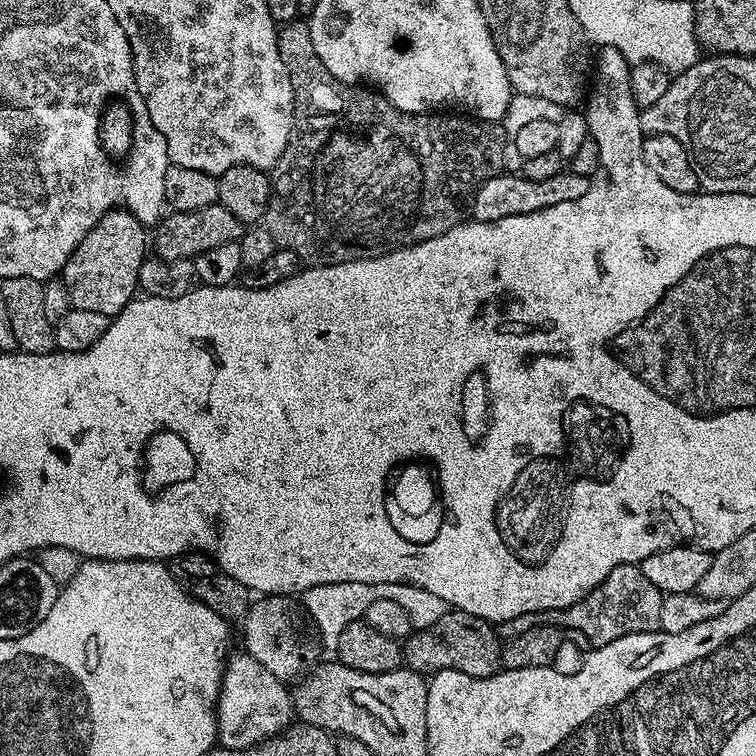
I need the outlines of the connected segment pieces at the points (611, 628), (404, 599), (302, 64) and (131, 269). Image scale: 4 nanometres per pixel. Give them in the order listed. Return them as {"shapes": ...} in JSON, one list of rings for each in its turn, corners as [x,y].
{"shapes":[[[[619,564],[590,590],[574,606],[561,608],[558,612],[531,612],[530,614],[518,614],[518,618],[510,618],[506,622],[495,625],[496,632],[500,635],[501,641],[510,638],[518,638],[525,630],[534,630],[540,624],[551,623],[562,628],[573,628],[582,634],[586,634],[589,645],[599,646],[609,644],[626,634],[638,634],[639,632],[658,632],[662,622],[662,602],[664,593],[654,586],[642,574],[639,564]]],[[[330,582],[322,586],[314,586],[302,593],[302,608],[310,617],[311,623],[313,620],[317,630],[320,631],[319,643],[323,647],[325,644],[328,650],[332,650],[335,649],[338,638],[347,624],[361,619],[370,606],[370,602],[378,602],[378,598],[398,602],[398,606],[402,606],[406,610],[406,614],[414,626],[438,622],[438,618],[442,618],[442,614],[450,611],[448,604],[442,602],[442,598],[430,594],[430,590],[422,590],[422,586],[371,584],[370,582]]],[[[297,18],[291,20],[289,24],[283,25],[276,33],[276,41],[278,42],[278,54],[282,58],[282,66],[286,66],[286,70],[290,74],[290,86],[294,94],[294,110],[292,111],[292,129],[290,138],[286,142],[286,150],[282,154],[282,158],[278,158],[276,167],[270,172],[272,197],[262,224],[267,228],[270,238],[274,238],[277,248],[290,250],[305,265],[321,268],[331,264],[365,260],[371,256],[381,256],[383,252],[393,252],[396,248],[409,248],[418,242],[438,238],[469,215],[472,199],[476,197],[480,187],[490,178],[499,176],[505,171],[505,133],[495,123],[469,118],[464,114],[416,115],[403,112],[395,108],[387,98],[375,90],[354,84],[343,84],[341,80],[334,78],[334,74],[330,74],[330,70],[326,70],[326,66],[322,66],[322,58],[318,58],[318,54],[314,51],[310,30],[303,19]]],[[[125,208],[112,209],[92,227],[90,234],[86,234],[82,242],[78,242],[74,254],[64,263],[62,279],[72,307],[78,310],[94,310],[95,313],[113,317],[134,299],[140,283],[140,268],[150,252],[150,236],[144,232],[147,232],[146,225],[138,222],[138,218],[134,218],[134,214],[130,214]]]]}

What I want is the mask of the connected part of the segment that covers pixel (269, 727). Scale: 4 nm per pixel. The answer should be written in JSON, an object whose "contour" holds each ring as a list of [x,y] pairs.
{"contour":[[[233,651],[225,659],[224,677],[220,679],[220,696],[216,700],[219,747],[234,750],[254,748],[263,740],[280,735],[294,720],[292,693],[285,681],[274,678],[274,674],[270,674],[270,670],[266,670],[266,666],[248,655],[247,651],[239,651]]]}

